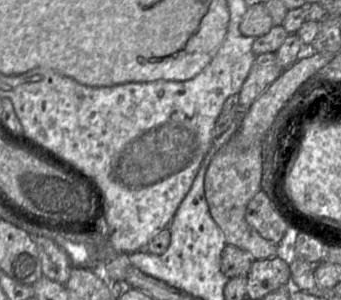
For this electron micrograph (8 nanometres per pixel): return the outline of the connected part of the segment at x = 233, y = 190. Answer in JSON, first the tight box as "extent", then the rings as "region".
{"extent":[204,133,287,259],"region":[[[236,133],[214,155],[206,171],[204,190],[211,216],[224,233],[226,243],[249,252],[254,259],[267,259],[287,251],[287,232],[281,243],[264,239],[248,224],[245,213],[248,203],[260,191],[262,177],[262,143],[247,149],[236,148]]]}

